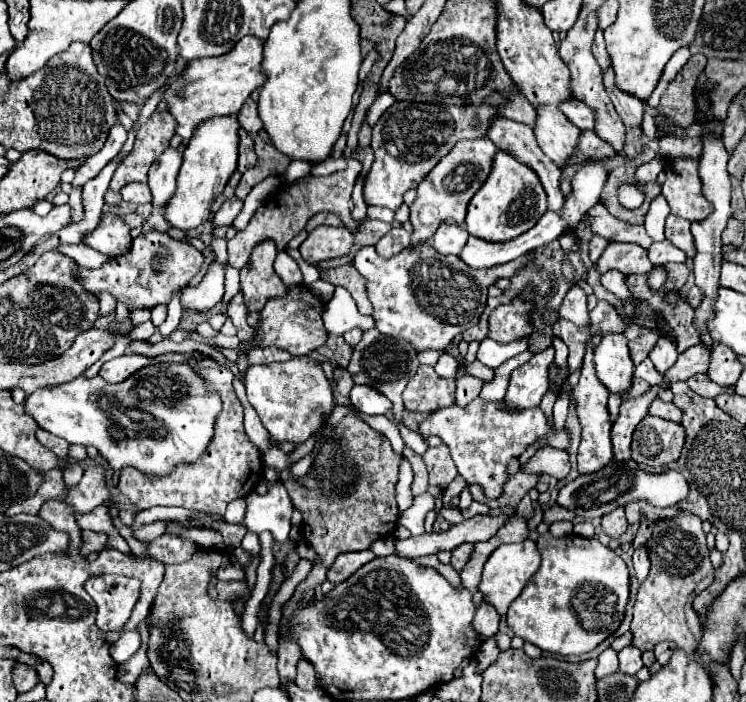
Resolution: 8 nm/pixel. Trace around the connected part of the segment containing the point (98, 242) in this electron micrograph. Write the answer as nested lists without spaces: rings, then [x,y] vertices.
[[[103,215],[99,227],[85,235],[85,243],[105,255],[123,255],[123,251],[131,247],[131,239],[129,227],[113,215]]]

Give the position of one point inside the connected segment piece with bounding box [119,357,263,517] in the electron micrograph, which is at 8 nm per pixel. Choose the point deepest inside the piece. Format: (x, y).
(232, 467)

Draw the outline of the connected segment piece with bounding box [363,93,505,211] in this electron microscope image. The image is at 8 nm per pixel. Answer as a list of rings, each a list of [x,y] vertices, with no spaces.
[[[493,93],[479,107],[475,107],[475,105],[465,105],[465,107],[457,107],[457,105],[431,105],[431,103],[411,103],[411,101],[397,101],[397,103],[393,103],[379,117],[379,121],[373,127],[373,143],[371,143],[371,147],[373,147],[375,161],[371,165],[369,175],[365,177],[365,187],[363,187],[365,203],[397,211],[403,205],[403,193],[407,189],[411,189],[411,187],[417,187],[427,177],[427,173],[439,163],[439,159],[451,151],[451,147],[457,141],[485,137],[491,119],[497,115],[495,107],[501,105],[503,101],[505,99],[499,93]]]

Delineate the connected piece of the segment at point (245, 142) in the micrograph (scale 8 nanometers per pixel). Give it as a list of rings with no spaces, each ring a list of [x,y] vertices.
[[[241,129],[241,141],[239,141],[239,171],[245,173],[249,167],[253,167],[257,161],[255,149],[253,149],[253,137]]]

